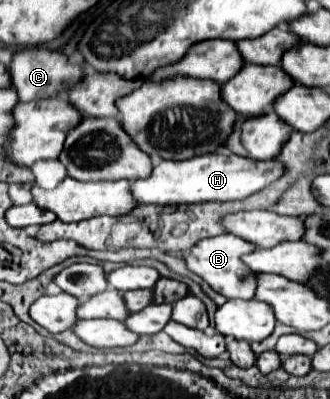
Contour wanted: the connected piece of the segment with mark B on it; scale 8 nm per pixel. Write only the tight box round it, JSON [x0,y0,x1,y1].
[185,234,257,300]

